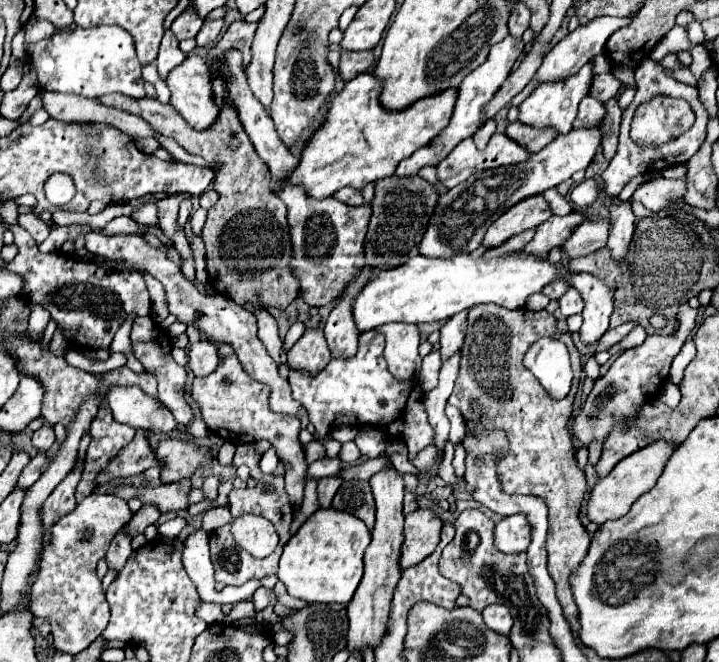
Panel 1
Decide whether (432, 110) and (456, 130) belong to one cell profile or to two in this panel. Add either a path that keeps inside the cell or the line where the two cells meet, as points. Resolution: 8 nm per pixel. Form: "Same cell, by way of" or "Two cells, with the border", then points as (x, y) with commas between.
Two cells, with the border (406, 160), (416, 150), (430, 144), (438, 134), (442, 133), (442, 130), (446, 129), (456, 105), (457, 89)

